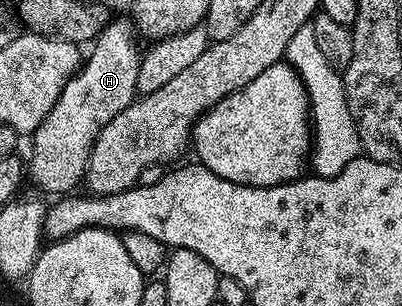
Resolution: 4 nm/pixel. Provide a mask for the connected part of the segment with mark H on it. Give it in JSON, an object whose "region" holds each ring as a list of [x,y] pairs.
{"region":[[[111,20],[110,24],[94,38],[92,42],[94,50],[91,51],[90,58],[87,61],[85,58],[81,62],[78,72],[63,87],[52,111],[48,111],[48,115],[40,123],[40,127],[32,134],[34,146],[30,149],[30,161],[28,157],[28,177],[31,182],[34,180],[46,193],[66,195],[77,190],[74,189],[77,185],[83,184],[86,176],[86,164],[98,138],[98,132],[113,117],[120,115],[120,111],[124,111],[124,107],[128,107],[136,99],[138,68],[142,62],[142,53],[140,48],[138,49],[139,38],[136,36],[135,26],[129,20],[126,21]]]}

